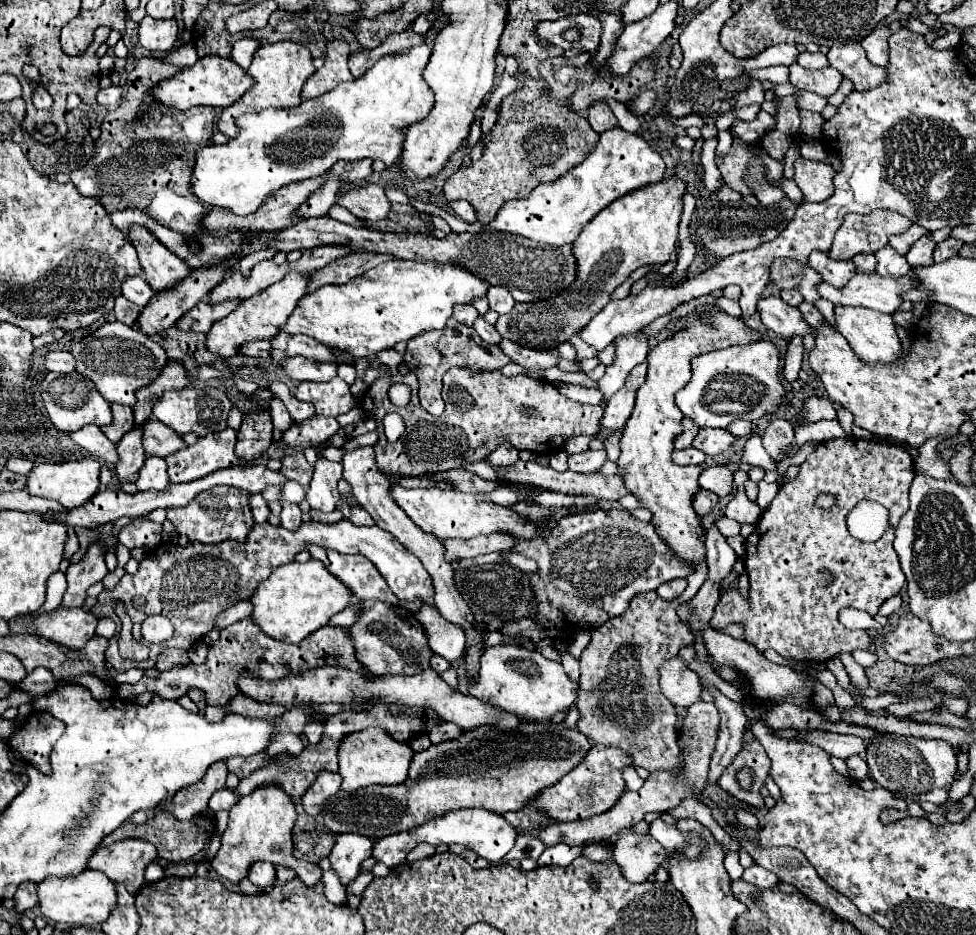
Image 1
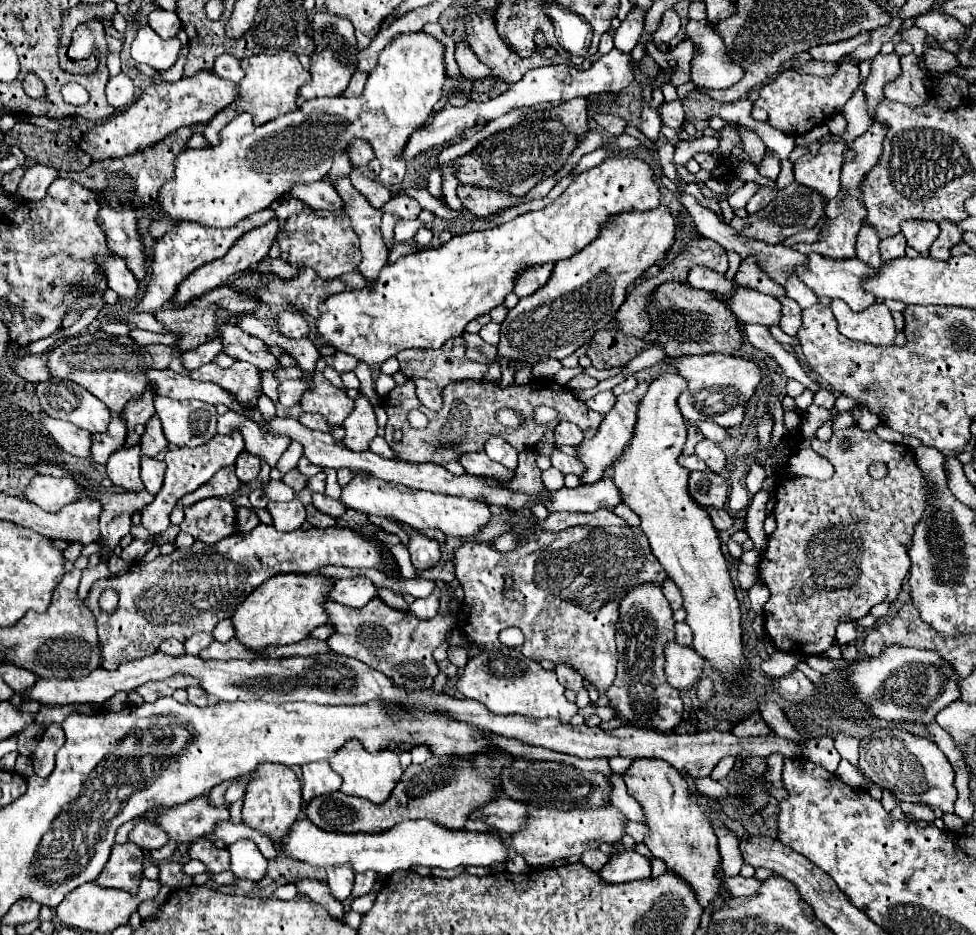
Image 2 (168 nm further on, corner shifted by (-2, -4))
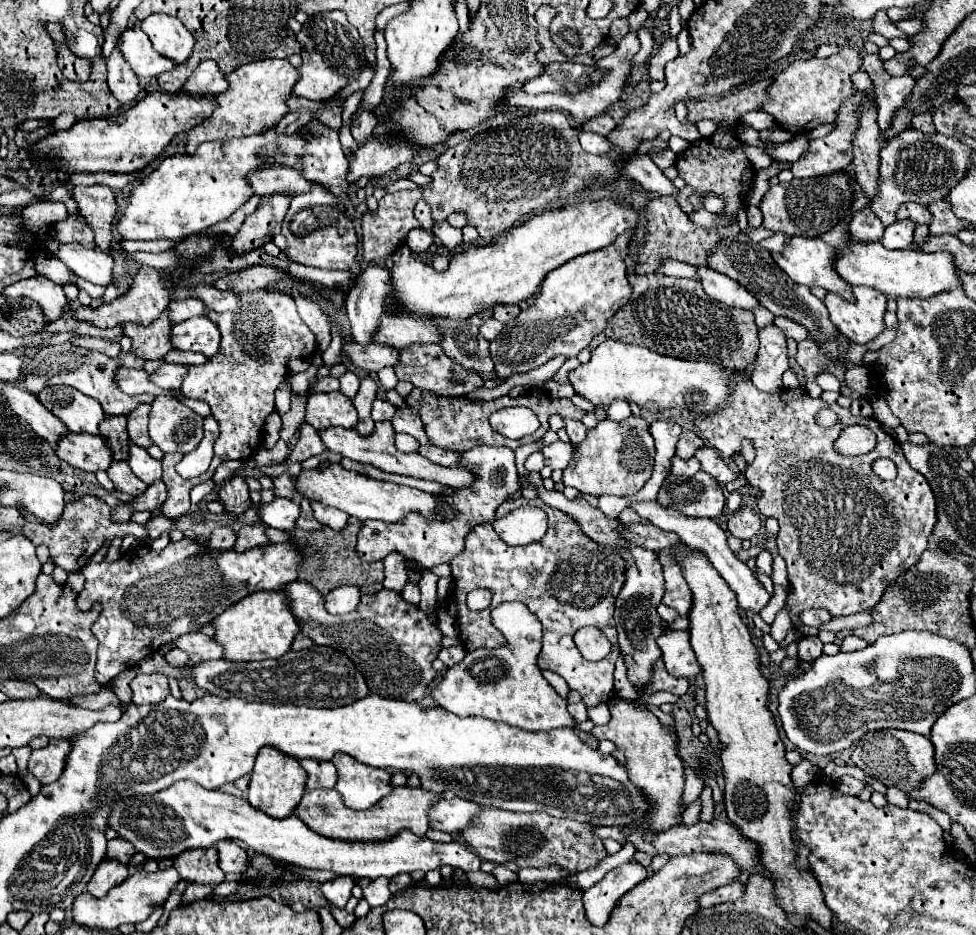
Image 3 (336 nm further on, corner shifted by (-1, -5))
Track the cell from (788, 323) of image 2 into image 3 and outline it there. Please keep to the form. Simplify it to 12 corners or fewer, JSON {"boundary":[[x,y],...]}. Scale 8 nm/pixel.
{"boundary":[[774,318],[774,324],[786,338],[806,340],[800,324],[788,318]]}

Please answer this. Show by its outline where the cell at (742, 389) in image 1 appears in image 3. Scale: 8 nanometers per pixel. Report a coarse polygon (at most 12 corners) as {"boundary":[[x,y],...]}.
{"boundary":[[602,342],[568,380],[596,408],[720,410],[730,374]]}

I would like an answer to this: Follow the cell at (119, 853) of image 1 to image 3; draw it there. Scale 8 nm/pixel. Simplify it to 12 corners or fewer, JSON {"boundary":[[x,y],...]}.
{"boundary":[[104,860],[96,868],[86,892],[104,898],[122,884],[128,866]]}

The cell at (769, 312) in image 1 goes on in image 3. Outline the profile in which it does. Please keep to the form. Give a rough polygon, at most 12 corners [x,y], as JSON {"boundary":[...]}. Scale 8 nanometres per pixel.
{"boundary":[[696,266],[708,296],[732,306],[754,308],[758,302],[732,278]]}

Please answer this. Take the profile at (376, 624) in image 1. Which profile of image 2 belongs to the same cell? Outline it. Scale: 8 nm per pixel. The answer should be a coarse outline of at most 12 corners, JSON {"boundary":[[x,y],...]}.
{"boundary":[[379,597],[329,601],[331,651],[401,687],[433,685],[433,651],[455,627]]}

